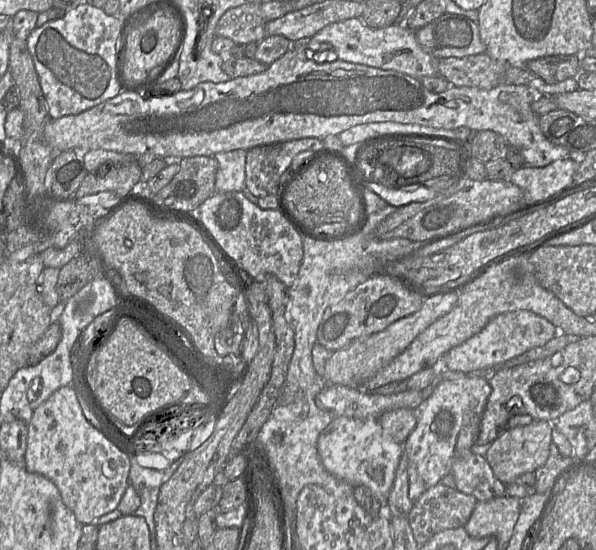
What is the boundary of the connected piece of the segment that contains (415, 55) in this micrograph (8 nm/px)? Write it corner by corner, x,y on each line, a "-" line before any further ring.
351,18
325,26
311,37
309,49
316,52
315,43
327,43
336,51
338,59
384,70
394,70
421,80
439,75
439,59
425,52
417,41
415,31
404,24
371,28
361,18

